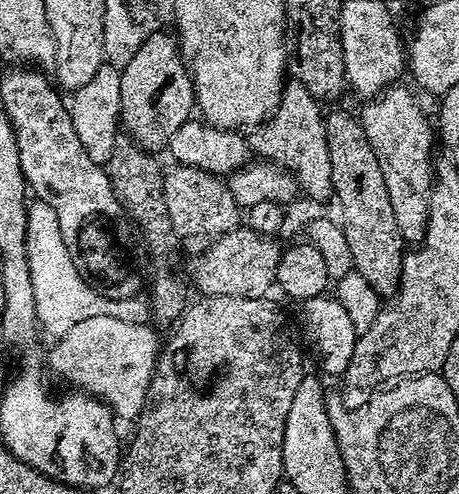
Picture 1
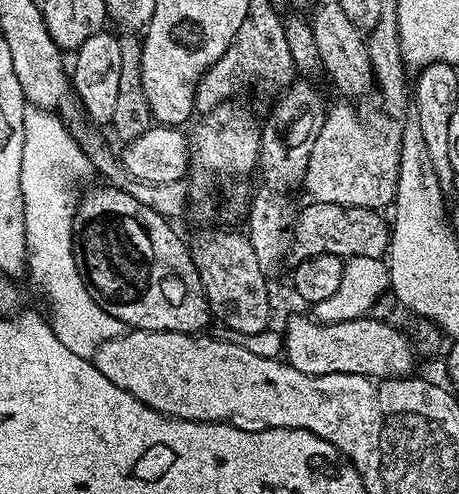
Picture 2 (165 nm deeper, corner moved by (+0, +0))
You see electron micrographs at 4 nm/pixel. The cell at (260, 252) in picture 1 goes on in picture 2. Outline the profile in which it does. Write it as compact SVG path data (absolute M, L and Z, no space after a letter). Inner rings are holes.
M308 202L301 212L297 211L290 229L290 252L293 261L299 262L311 256L361 256L381 258L388 251L390 224L374 208L347 208L330 202Z

